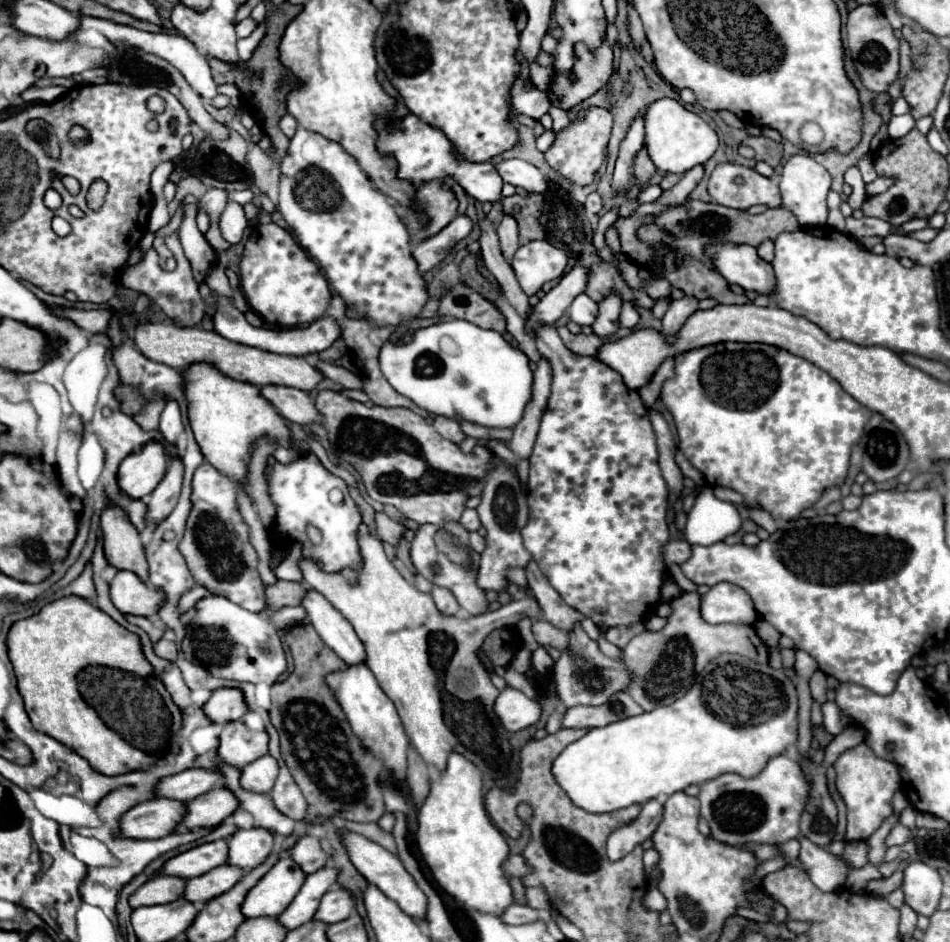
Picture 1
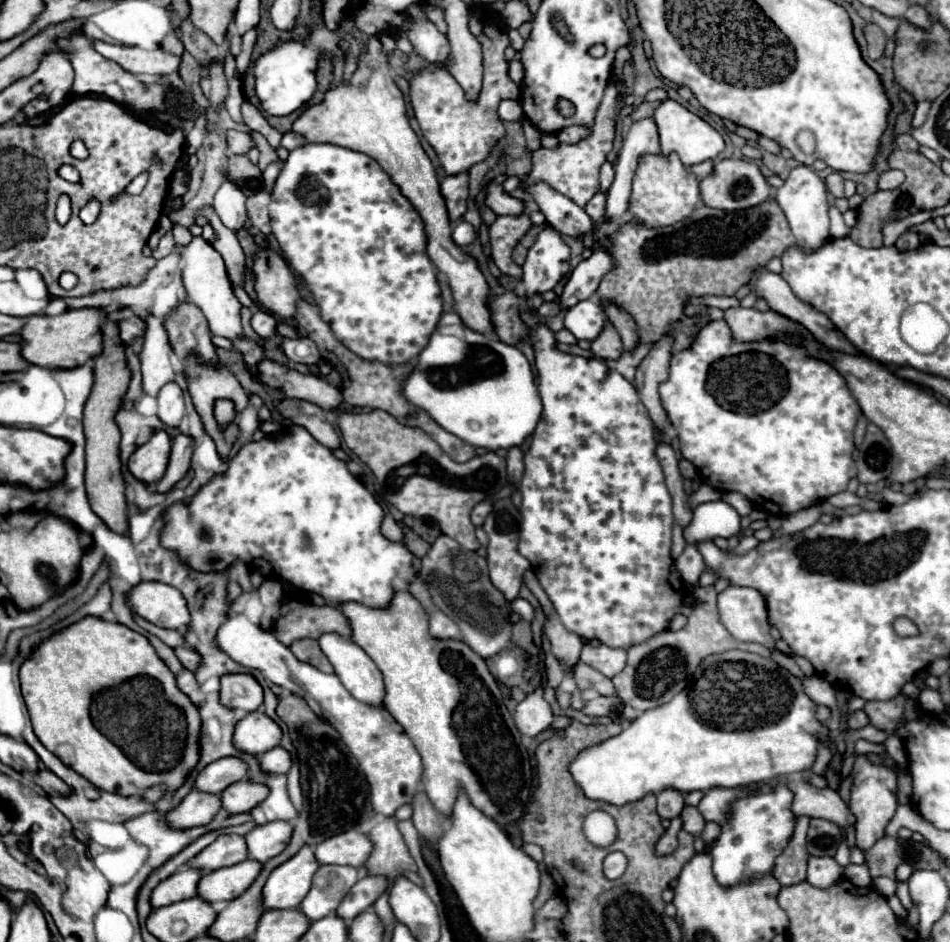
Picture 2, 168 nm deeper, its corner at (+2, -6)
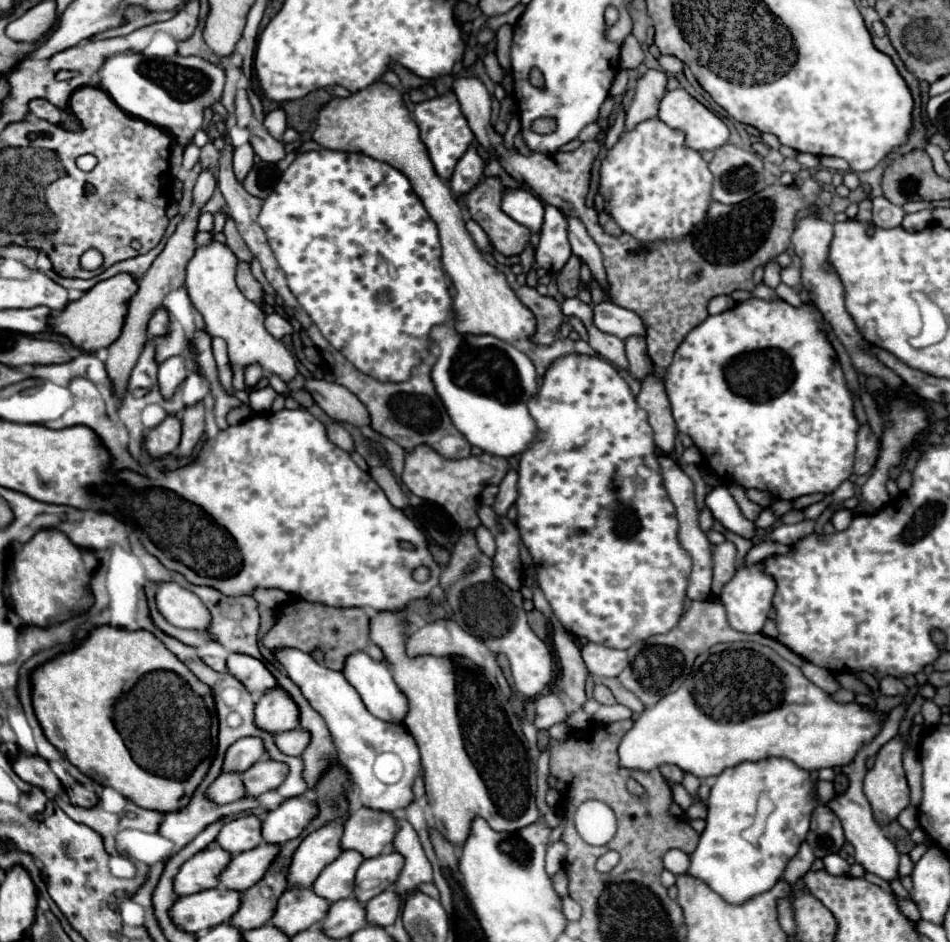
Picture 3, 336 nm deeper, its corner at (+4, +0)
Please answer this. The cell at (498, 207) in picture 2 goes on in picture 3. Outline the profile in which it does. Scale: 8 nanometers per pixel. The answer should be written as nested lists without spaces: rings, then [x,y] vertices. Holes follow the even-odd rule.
[[[505,189],[501,209],[531,231],[539,231],[539,223],[543,223],[543,203],[525,189]]]

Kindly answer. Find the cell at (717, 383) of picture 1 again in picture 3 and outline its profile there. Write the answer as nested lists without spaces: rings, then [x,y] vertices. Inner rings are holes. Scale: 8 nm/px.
[[[747,299],[737,303],[733,309],[723,311],[719,315],[709,315],[701,325],[697,325],[677,347],[673,363],[665,373],[665,391],[671,401],[673,419],[677,423],[677,431],[689,435],[695,447],[705,455],[707,467],[715,471],[715,475],[727,483],[737,481],[743,489],[759,489],[769,491],[773,499],[787,499],[793,501],[801,495],[811,493],[833,493],[843,481],[847,481],[853,473],[855,461],[855,435],[859,423],[853,413],[853,399],[847,389],[843,371],[837,363],[835,351],[825,337],[823,325],[819,323],[821,313],[813,305],[803,305],[799,309],[791,307],[785,301],[761,301],[761,299]]]

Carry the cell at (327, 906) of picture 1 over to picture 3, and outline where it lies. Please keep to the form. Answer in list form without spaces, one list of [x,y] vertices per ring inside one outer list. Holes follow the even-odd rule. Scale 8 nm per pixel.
[[[391,851],[391,855],[365,859],[355,877],[355,891],[353,891],[355,899],[359,903],[367,903],[375,895],[383,893],[395,883],[401,869],[403,869],[403,857],[395,851]]]

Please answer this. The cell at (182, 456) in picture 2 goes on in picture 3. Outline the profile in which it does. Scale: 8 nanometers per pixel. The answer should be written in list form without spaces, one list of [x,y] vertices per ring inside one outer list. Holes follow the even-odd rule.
[[[197,403],[197,405],[187,407],[181,413],[177,413],[177,417],[181,419],[183,433],[181,433],[181,441],[179,441],[179,447],[177,447],[175,455],[179,459],[181,457],[191,457],[193,447],[197,445],[197,441],[203,435],[203,429],[205,429],[205,421],[203,421],[205,419],[205,407],[201,403]]]

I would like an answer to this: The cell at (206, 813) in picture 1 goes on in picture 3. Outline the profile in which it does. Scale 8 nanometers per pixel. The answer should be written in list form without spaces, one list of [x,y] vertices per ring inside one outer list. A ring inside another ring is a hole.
[[[271,759],[259,761],[253,767],[249,767],[245,773],[241,773],[241,781],[245,785],[245,797],[259,797],[265,791],[277,789],[279,783],[287,777],[289,769],[285,763],[277,763]]]

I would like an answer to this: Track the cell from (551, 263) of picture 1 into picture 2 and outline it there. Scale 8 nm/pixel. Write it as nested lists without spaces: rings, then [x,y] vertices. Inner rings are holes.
[[[545,223],[523,263],[523,287],[527,297],[553,289],[567,271],[569,247],[561,235]]]

